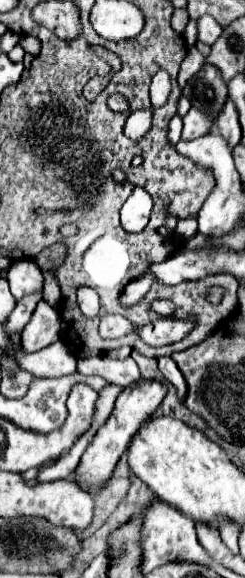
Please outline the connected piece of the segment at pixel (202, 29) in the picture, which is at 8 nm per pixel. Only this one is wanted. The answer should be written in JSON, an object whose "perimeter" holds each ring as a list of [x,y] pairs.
{"perimeter":[[[202,16],[198,20],[198,42],[204,42],[204,44],[212,44],[216,40],[216,36],[220,36],[222,28],[218,22],[212,20],[212,16]]]}

